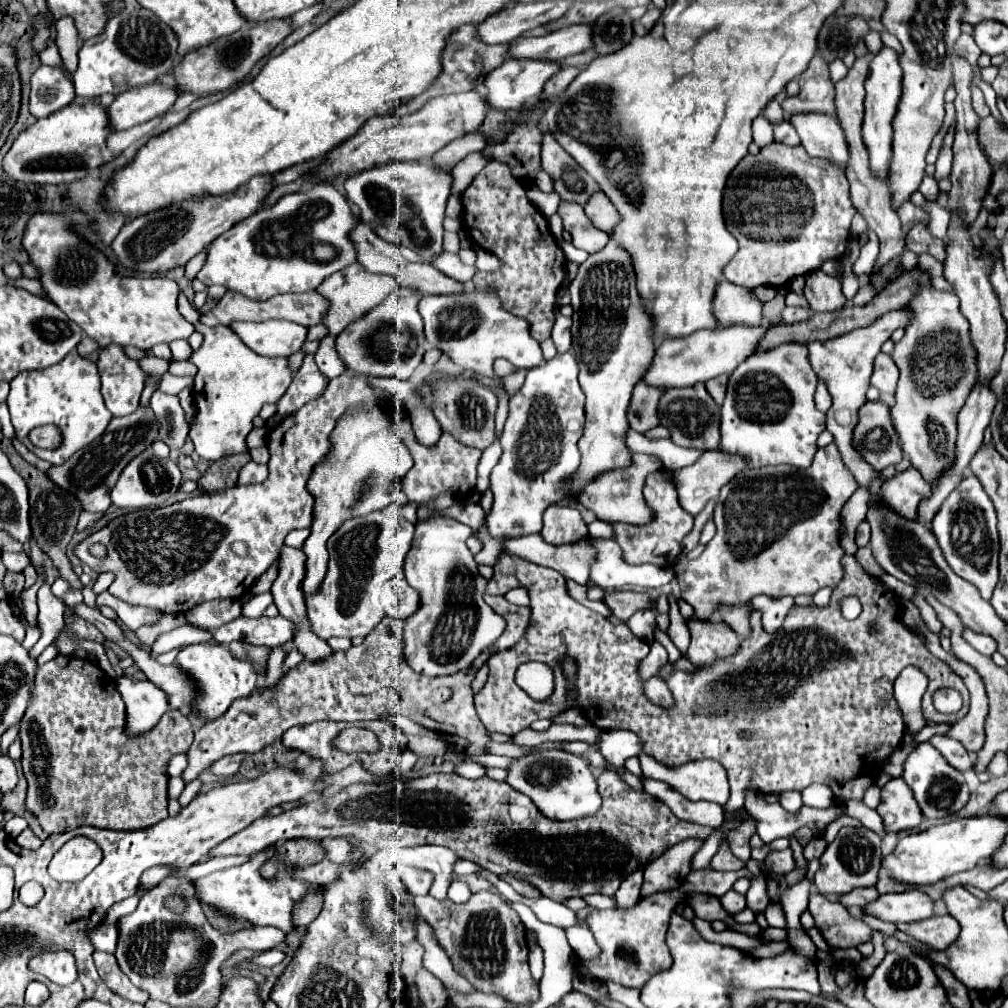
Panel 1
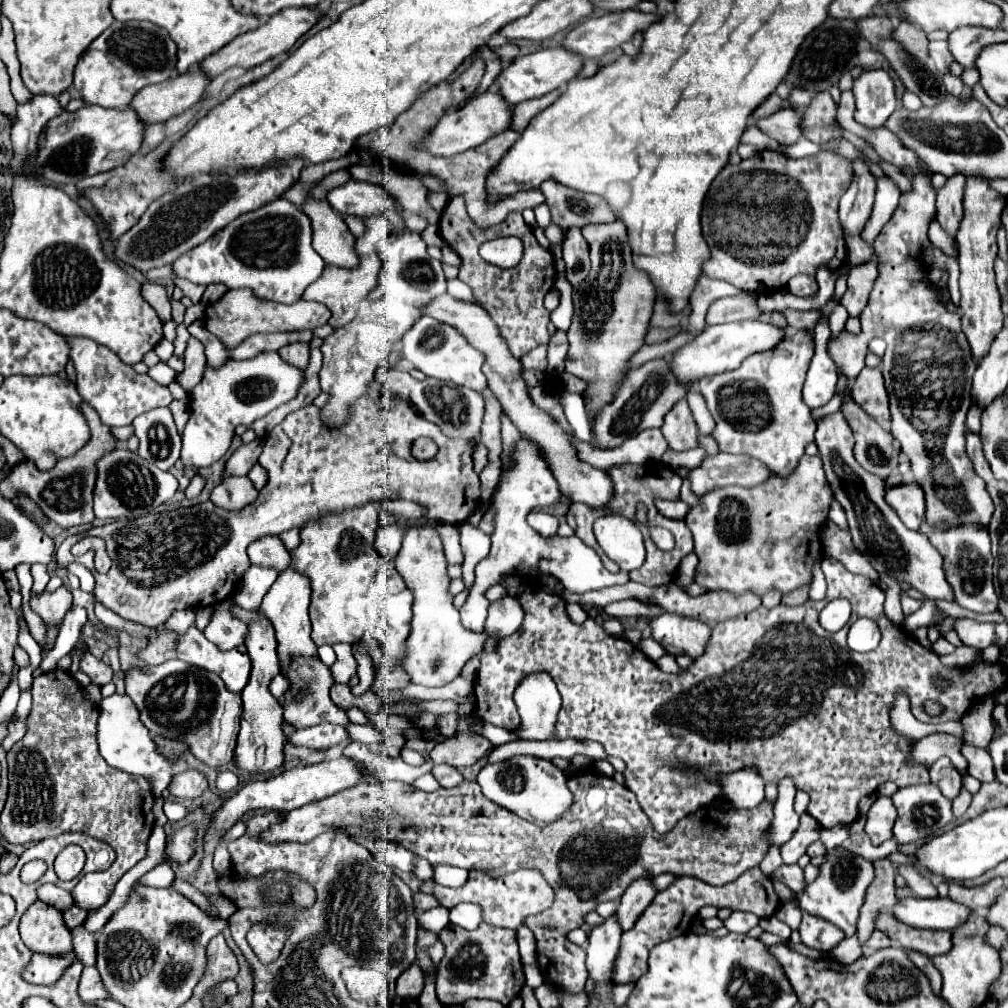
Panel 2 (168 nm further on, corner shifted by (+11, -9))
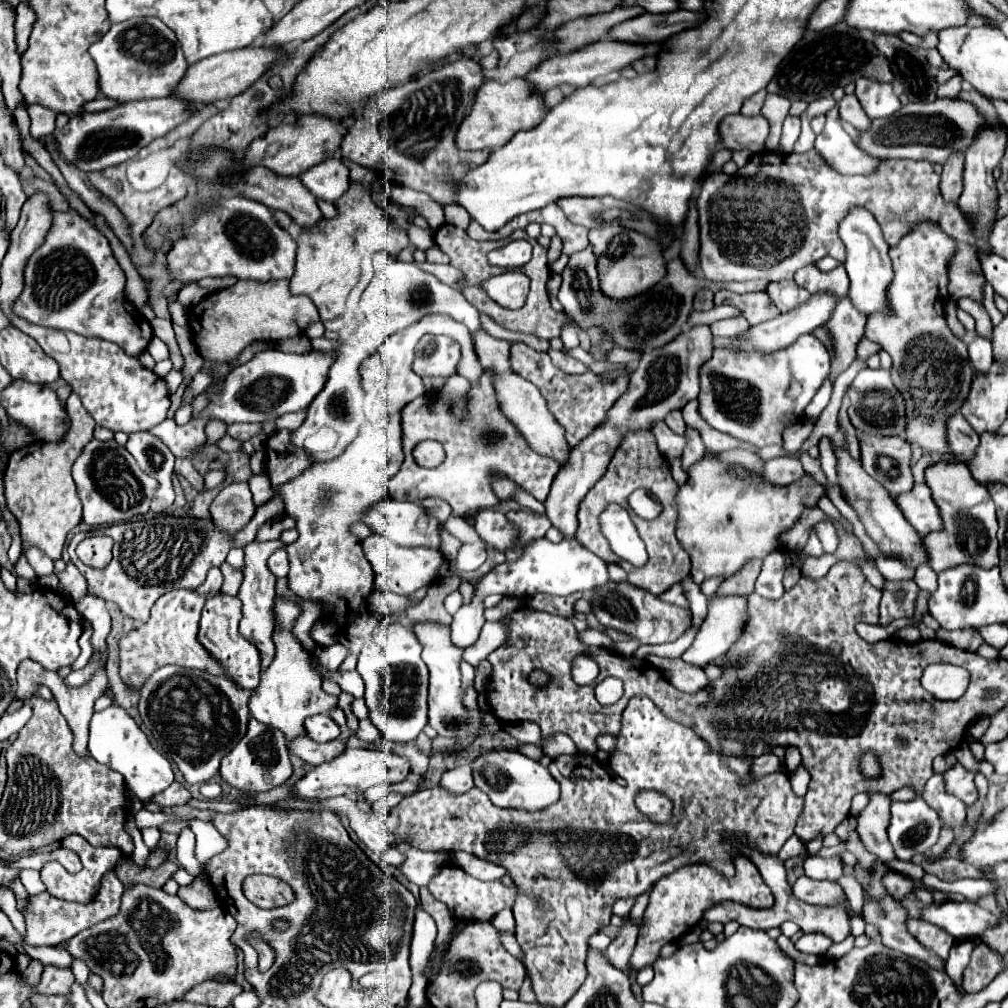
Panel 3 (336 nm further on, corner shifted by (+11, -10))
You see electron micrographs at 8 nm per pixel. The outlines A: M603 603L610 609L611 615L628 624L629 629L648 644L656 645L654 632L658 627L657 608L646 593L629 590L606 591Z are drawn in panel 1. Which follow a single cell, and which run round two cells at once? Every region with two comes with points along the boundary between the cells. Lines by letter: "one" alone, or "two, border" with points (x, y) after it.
A: two, border (656, 612), (646, 609), (639, 610), (627, 623)

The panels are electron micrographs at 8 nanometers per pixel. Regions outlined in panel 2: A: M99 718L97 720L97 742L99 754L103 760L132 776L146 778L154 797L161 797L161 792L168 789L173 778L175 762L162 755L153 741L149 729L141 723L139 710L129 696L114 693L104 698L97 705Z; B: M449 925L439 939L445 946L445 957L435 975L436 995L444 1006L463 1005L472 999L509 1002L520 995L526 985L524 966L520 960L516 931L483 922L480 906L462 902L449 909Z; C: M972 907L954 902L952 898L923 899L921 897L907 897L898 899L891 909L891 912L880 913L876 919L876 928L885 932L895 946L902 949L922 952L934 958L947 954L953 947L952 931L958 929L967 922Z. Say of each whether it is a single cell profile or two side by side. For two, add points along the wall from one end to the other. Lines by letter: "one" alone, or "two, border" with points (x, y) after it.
A: one
B: two, border (482, 922), (473, 929), (466, 929), (460, 925), (449, 923)
C: two, border (891, 911), (898, 920), (906, 925), (912, 925), (917, 928), (946, 929), (951, 932)

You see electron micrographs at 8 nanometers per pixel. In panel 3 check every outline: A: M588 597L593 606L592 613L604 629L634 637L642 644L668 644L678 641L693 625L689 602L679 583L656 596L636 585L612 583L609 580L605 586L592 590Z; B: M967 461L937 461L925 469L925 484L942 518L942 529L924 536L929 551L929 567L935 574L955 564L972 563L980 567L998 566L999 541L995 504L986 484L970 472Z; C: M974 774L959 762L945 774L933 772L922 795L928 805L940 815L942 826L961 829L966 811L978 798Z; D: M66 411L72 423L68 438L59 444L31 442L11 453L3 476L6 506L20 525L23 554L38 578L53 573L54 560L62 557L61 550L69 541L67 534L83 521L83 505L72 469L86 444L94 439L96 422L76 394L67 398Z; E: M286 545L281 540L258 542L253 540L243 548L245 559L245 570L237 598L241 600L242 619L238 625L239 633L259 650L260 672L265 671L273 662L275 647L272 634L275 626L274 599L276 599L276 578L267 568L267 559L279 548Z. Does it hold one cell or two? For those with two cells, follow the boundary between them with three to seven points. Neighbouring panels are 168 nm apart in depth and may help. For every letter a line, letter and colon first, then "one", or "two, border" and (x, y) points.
A: two, border (657, 597), (665, 602), (688, 609)
B: one
C: two, border (944, 774), (945, 788), (967, 806)
D: two, border (23, 551), (29, 546), (38, 546), (54, 559)
E: one

